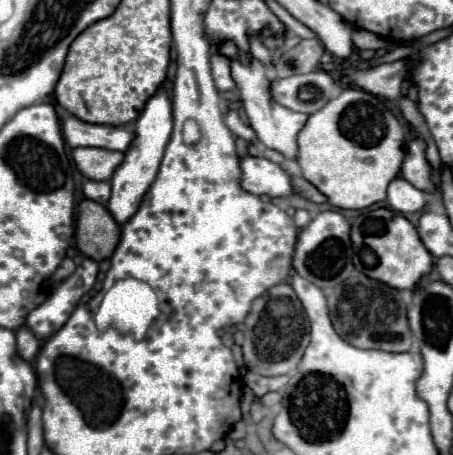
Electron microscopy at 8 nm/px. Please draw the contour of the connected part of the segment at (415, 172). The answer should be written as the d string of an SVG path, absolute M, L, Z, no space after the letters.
M415 137L411 143L407 143L407 155L401 167L401 177L405 177L421 191L435 193L437 185L431 179L433 169L425 157L425 149L427 149L427 143L421 137Z

